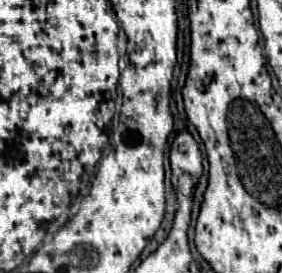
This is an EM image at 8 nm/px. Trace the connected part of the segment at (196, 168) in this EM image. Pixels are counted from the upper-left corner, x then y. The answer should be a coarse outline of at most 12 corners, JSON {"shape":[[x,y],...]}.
{"shape":[[189,132],[173,140],[169,160],[175,180],[203,174],[201,150]]}

